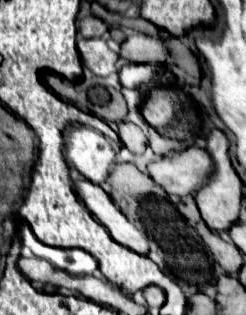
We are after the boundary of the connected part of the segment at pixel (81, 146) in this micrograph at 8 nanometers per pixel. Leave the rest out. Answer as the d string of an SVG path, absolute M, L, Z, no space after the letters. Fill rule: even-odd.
M77 126L67 132L67 160L71 166L75 166L87 180L103 182L107 180L111 168L107 170L107 160L97 160L97 142L99 140L99 150L109 150L109 158L113 158L115 164L115 150L107 142L107 138L87 126Z

